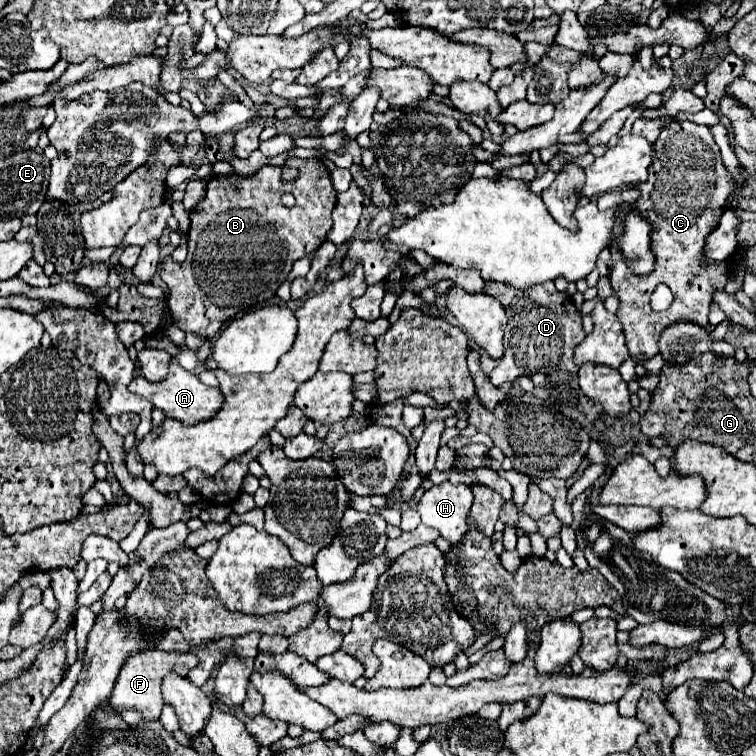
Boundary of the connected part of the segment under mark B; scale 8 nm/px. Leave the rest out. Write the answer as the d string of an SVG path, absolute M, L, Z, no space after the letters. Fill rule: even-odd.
M287 157L285 167L297 167L299 179L283 183L277 165L265 165L251 177L231 173L209 179L205 197L191 211L187 259L175 263L165 257L161 263L161 279L169 287L171 317L185 333L211 339L239 311L273 299L293 263L313 253L327 239L333 223L331 211L337 203L327 167L319 157ZM283 193L291 193L297 203L285 207L281 203Z

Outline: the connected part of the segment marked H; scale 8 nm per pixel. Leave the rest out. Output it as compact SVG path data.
M445 481L423 493L417 511L427 527L433 527L451 545L463 541L467 533L467 517L473 505L473 493L467 485Z

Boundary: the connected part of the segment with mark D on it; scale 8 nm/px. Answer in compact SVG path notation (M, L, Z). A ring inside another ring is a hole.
M543 283L543 289L545 289L545 295L549 295L547 301L551 299L551 303L547 305L539 305L531 301L525 295L525 291L519 291L507 285L503 285L503 291L497 297L507 309L509 323L505 327L505 337L503 337L505 355L489 375L489 381L495 387L535 371L541 371L545 375L551 371L571 371L571 373L579 371L579 365L573 361L573 349L585 337L581 327L581 313L573 305L571 297L567 297L565 293L559 293L553 283Z

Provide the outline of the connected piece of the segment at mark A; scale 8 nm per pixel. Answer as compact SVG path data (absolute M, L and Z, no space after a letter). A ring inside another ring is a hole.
M171 359L171 365L169 365L169 375L159 381L159 383L151 383L143 377L137 377L129 383L129 391L141 395L143 399L151 401L153 407L161 409L167 417L173 417L173 419L179 419L187 425L195 425L195 423L201 423L201 421L209 421L221 407L223 407L223 395L219 389L213 389L213 387L207 387L199 381L199 377L191 371L185 371L177 359Z

